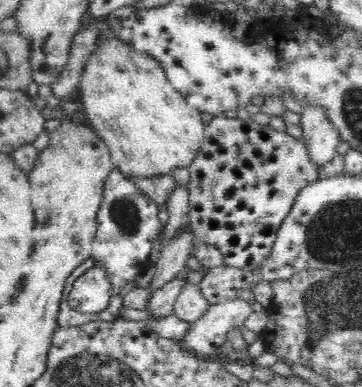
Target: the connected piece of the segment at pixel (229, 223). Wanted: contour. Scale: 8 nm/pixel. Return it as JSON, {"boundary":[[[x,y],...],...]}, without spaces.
{"boundary":[[[222,115],[214,118],[205,126],[202,144],[200,148],[196,150],[196,154],[194,154],[194,158],[192,158],[192,162],[190,162],[190,166],[188,168],[190,173],[189,222],[193,227],[193,234],[195,235],[195,238],[215,246],[221,252],[224,266],[237,268],[238,270],[247,270],[248,272],[260,270],[260,268],[262,268],[262,264],[266,264],[266,260],[268,260],[268,258],[270,258],[270,254],[272,254],[272,248],[276,241],[278,232],[280,231],[286,216],[290,214],[290,211],[294,206],[294,202],[296,202],[296,198],[298,198],[298,194],[300,194],[302,188],[306,188],[306,186],[314,184],[314,182],[322,177],[321,164],[319,164],[319,162],[311,156],[308,141],[306,141],[304,137],[296,138],[296,136],[288,134],[287,130],[276,130],[276,128],[272,128],[270,125],[262,126],[262,124],[256,124],[250,120],[250,118],[247,121],[244,121],[238,117],[227,118]]]}

